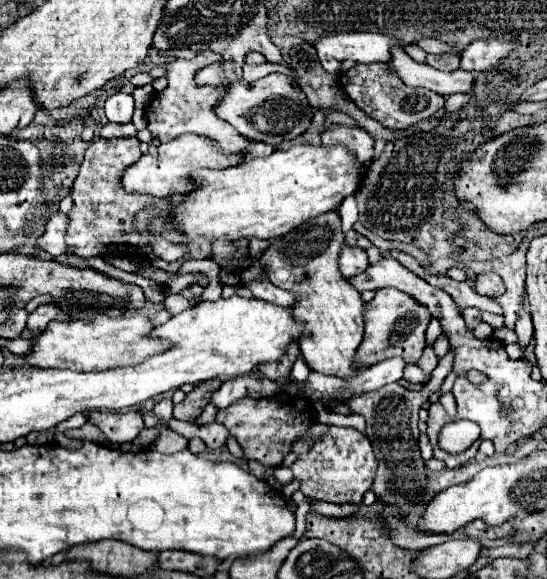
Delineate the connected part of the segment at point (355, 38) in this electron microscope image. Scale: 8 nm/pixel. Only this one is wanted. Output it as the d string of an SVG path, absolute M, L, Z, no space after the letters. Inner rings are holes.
M338 33L338 35L330 35L330 37L322 37L314 43L316 55L322 63L322 67L326 67L328 73L338 75L348 71L350 67L358 65L358 63L386 63L390 59L390 47L400 45L396 39L390 39L388 35L378 35L378 33Z

